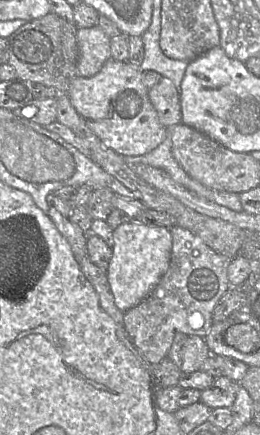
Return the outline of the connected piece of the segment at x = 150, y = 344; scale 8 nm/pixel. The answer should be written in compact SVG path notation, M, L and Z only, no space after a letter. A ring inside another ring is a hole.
M177 225L170 228L170 233L172 251L167 272L145 300L124 313L123 326L130 340L151 365L156 365L168 356L177 333L204 338L213 325L213 311L218 301L231 288L227 270L233 258L215 252L201 238Z

